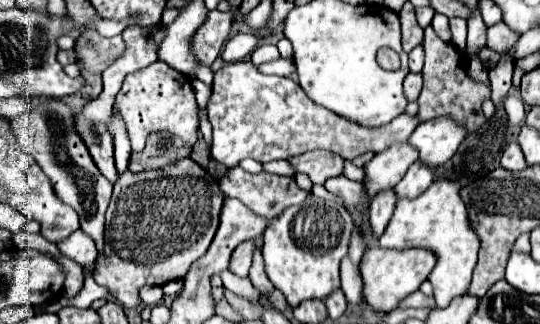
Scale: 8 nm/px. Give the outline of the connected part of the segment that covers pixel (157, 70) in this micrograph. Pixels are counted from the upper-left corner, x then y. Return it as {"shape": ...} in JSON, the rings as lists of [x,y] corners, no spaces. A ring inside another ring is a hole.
{"shape":[[[154,62],[148,68],[128,74],[118,96],[116,96],[116,108],[120,116],[126,122],[132,150],[140,152],[146,144],[146,138],[150,132],[168,132],[172,136],[182,138],[188,144],[196,142],[198,136],[198,104],[194,98],[194,88],[190,84],[190,78],[176,72],[164,62]]]}

